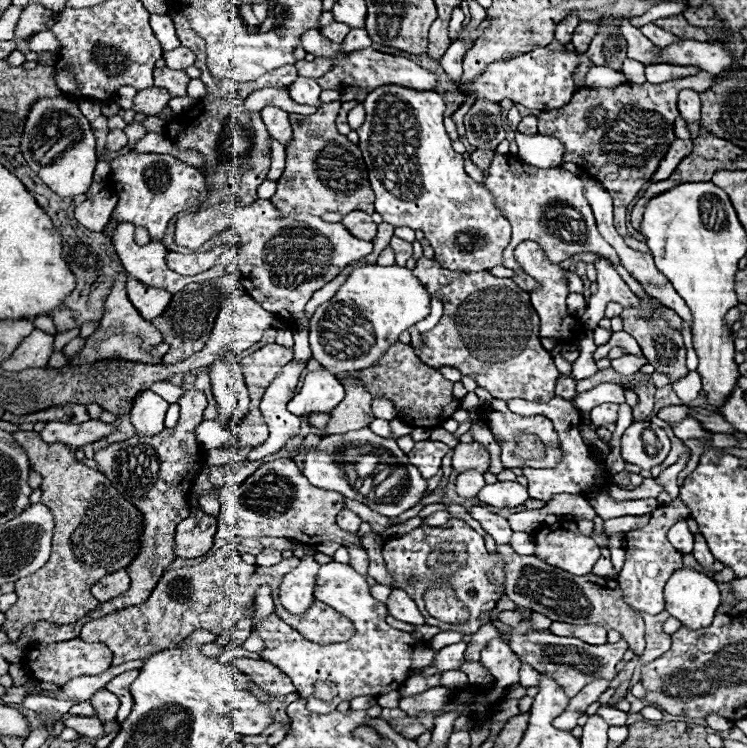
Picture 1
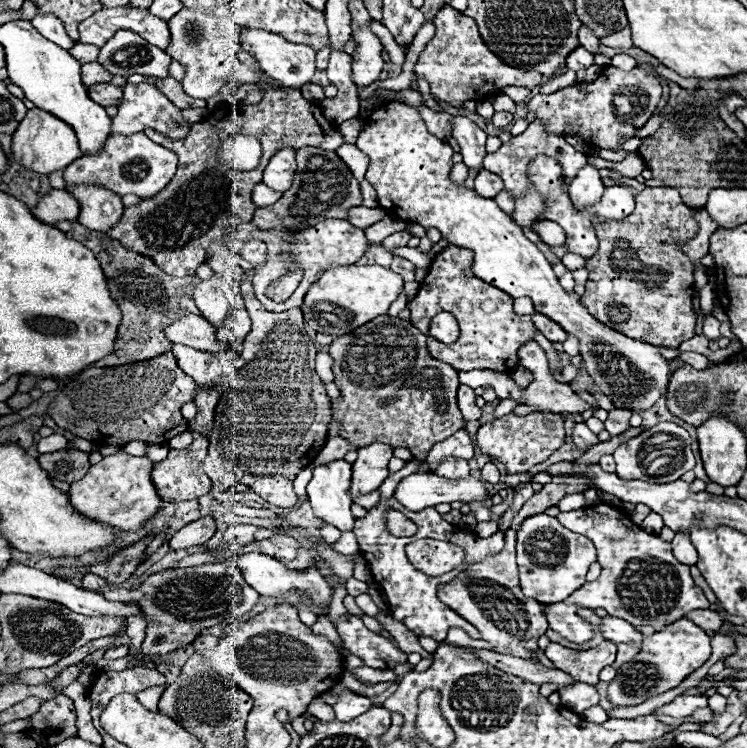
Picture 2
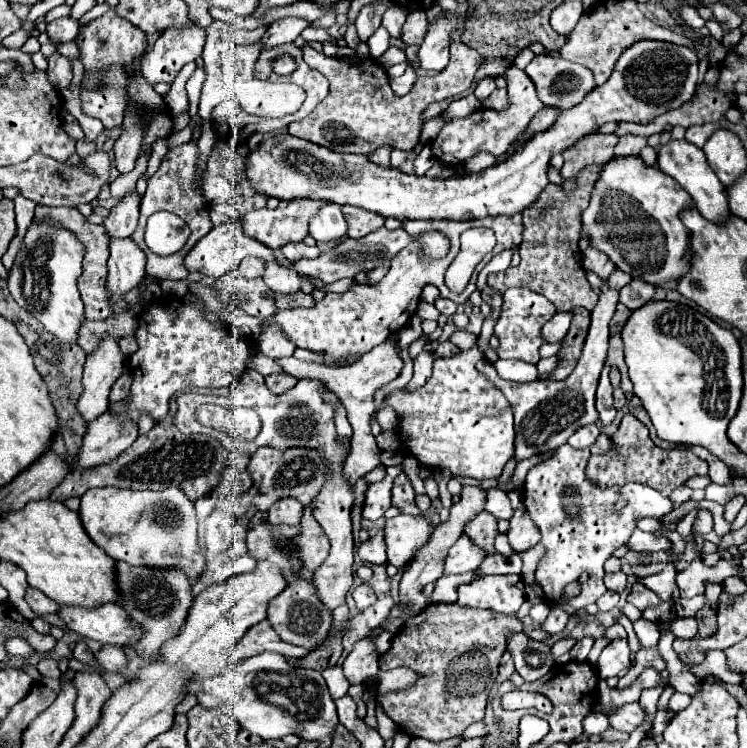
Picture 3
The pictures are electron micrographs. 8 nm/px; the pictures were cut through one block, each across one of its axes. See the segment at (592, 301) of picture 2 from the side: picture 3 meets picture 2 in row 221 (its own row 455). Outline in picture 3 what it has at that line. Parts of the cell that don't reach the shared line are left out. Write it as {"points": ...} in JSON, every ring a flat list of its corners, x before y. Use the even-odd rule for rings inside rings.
{"points":[[630,412,624,414,620,428,612,436,612,440,614,440,614,452,608,456,592,456,586,466,586,476,590,476,590,482,594,482,601,488,624,486,628,482,640,482,656,490,662,490,664,496,670,496,670,490,684,484,690,476,708,474,708,464,700,460,698,456,694,456,692,452,658,448,650,440,648,428]]}

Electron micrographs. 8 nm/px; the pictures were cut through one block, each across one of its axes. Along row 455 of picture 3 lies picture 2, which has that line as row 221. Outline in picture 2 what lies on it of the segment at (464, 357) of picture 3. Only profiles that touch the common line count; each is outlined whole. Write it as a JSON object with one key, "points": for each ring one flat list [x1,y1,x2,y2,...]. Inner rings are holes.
{"points":[[386,102,378,110,374,110,368,118,366,128,360,132,356,146,370,158,368,170,366,170,366,180,374,186,378,192,380,206,386,208,388,214,392,214,398,220,404,222,416,222,420,226,428,228,438,228,442,232,442,238,446,238,454,246,468,248,474,254,472,260,472,272,476,278,500,288,502,292,510,294,512,298,518,296,530,296,534,300,536,312,542,312,550,316,554,322,558,322,568,334,574,334,580,338,580,356,586,362,586,368,590,376,594,378,594,384,610,396,610,400,616,404,616,408,650,408,656,404,660,396,666,394,668,388,668,360,658,354,658,350,652,344,632,340,612,328,606,328,602,322,598,322,586,308,580,304,580,296,568,294,560,284,558,278,552,270,552,264,546,260,546,256,536,248,534,242,530,242,524,232,520,230,518,224,492,200,492,198,482,198,474,190,466,188,464,184,454,184,450,180,450,170,452,170,452,154,454,150,440,138,432,136,426,130,426,124,422,116,418,114,416,108,402,104,402,102]]}

